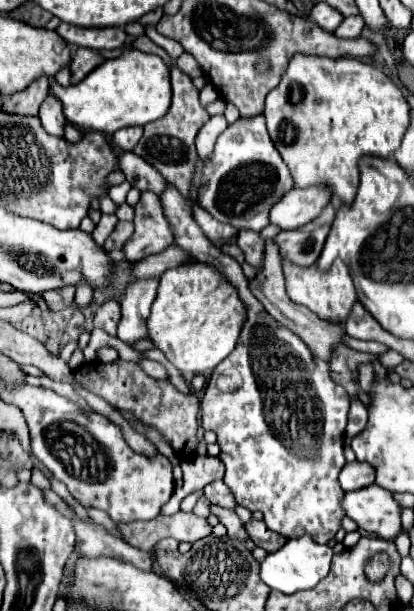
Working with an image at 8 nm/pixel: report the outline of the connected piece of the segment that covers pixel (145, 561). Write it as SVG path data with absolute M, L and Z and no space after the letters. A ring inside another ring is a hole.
M44 491L44 495L48 497L48 501L52 501L64 515L68 515L74 523L76 529L76 547L90 557L112 557L112 559L120 559L120 561L128 561L138 569L144 571L152 571L152 555L134 549L132 545L128 545L122 539L116 539L112 535L108 535L100 525L88 525L84 523L78 515L74 515L68 507L66 501L62 497L58 497L54 491Z

